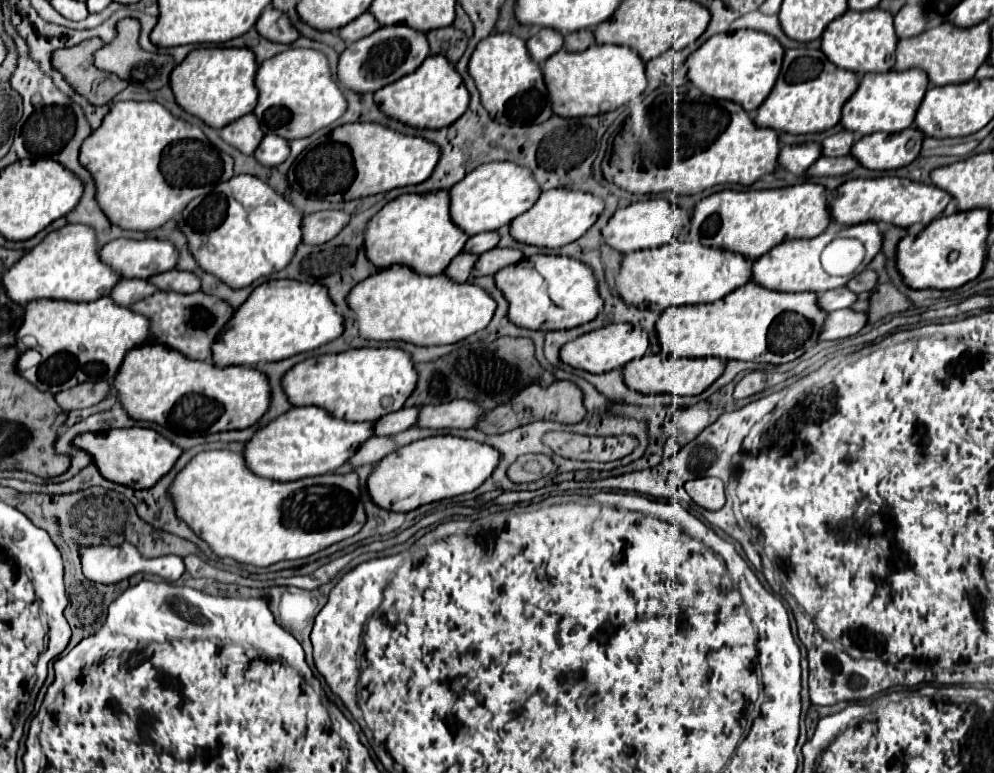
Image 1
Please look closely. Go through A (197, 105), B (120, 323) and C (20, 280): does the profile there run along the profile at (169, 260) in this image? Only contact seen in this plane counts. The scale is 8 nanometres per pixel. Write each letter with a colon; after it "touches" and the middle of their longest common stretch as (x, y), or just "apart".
A: apart
B: apart
C: touches (107, 264)

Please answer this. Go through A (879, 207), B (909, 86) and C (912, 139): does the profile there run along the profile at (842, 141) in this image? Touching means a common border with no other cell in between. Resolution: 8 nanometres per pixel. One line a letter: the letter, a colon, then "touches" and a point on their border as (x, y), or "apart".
A: apart
B: touches (851, 132)
C: touches (851, 145)

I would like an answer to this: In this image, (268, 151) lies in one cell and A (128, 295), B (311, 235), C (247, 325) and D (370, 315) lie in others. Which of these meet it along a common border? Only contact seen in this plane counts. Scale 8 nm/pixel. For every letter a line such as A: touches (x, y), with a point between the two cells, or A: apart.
A: apart
B: apart
C: apart
D: apart

